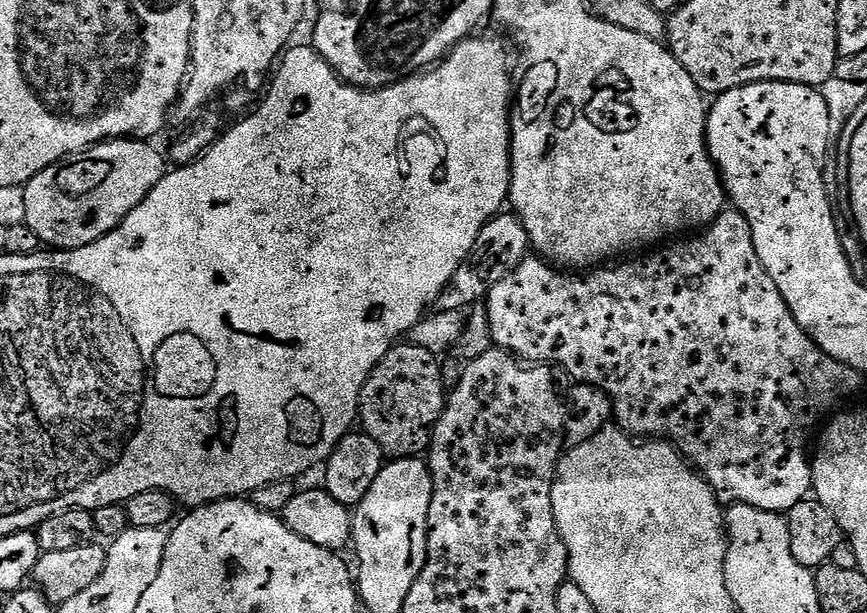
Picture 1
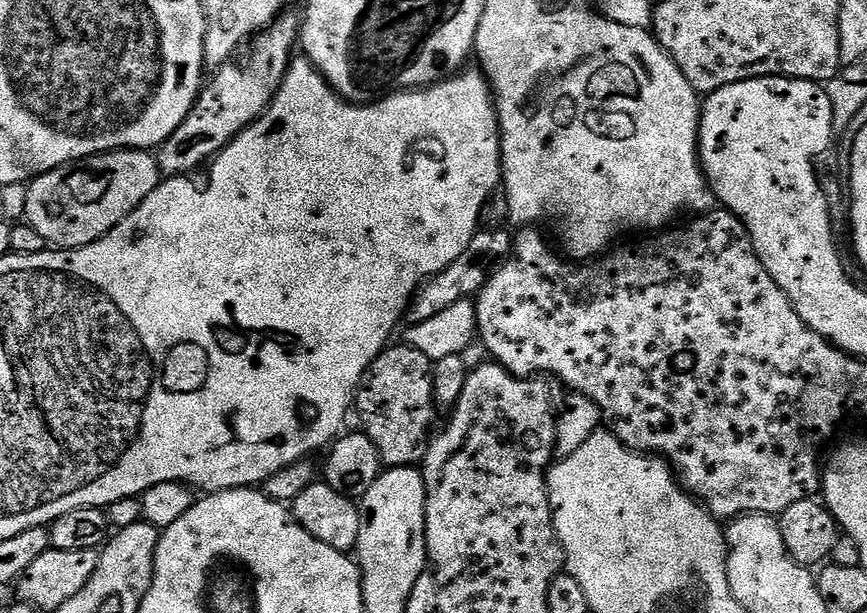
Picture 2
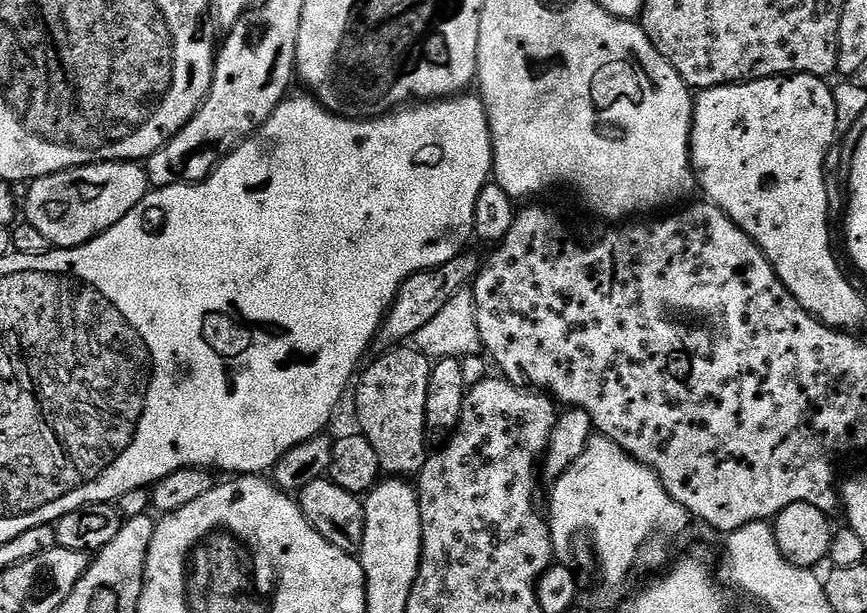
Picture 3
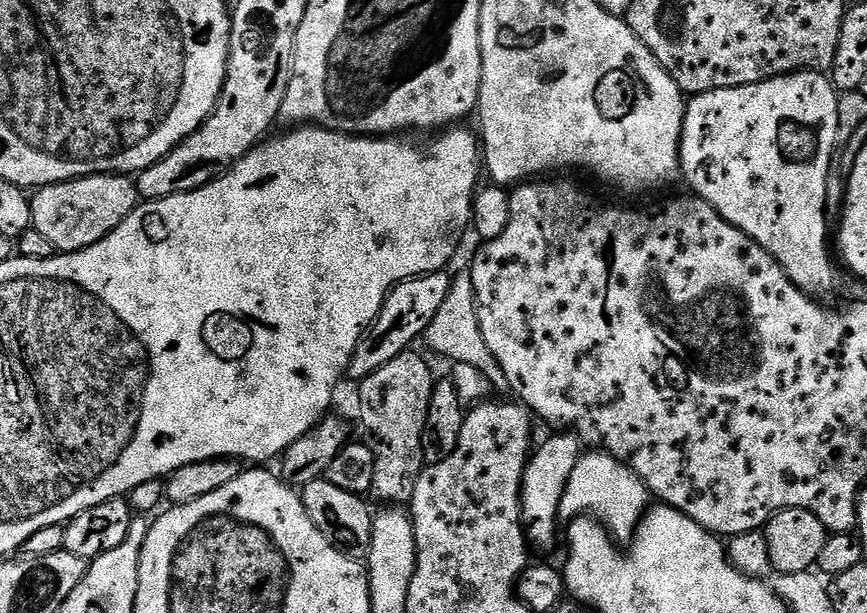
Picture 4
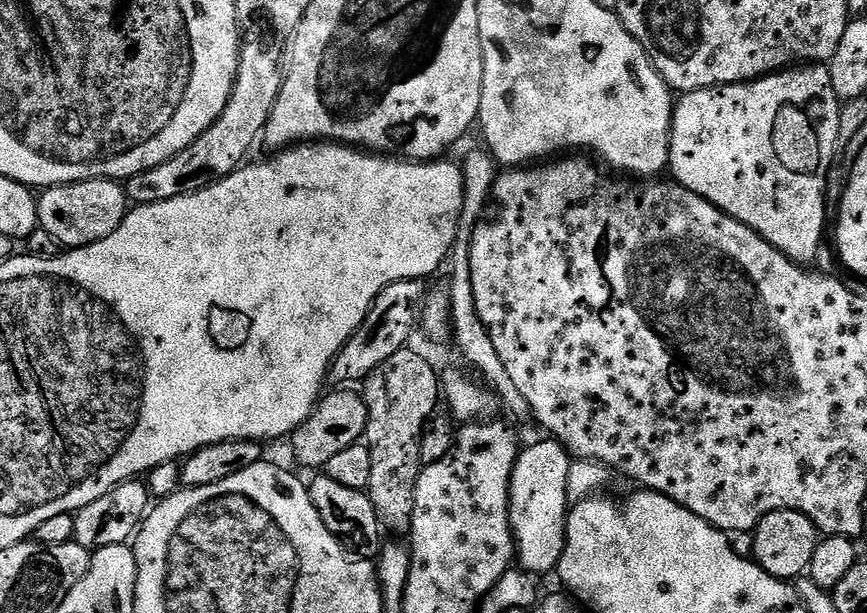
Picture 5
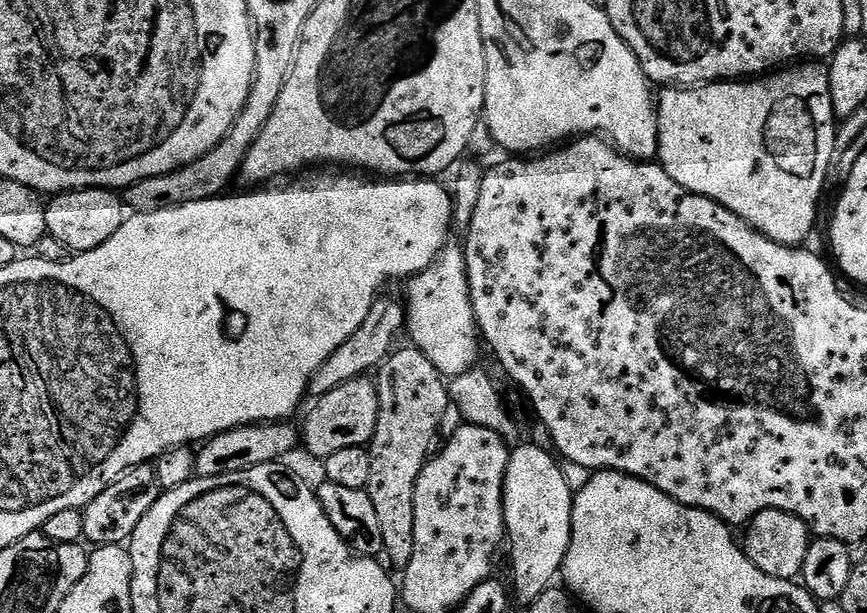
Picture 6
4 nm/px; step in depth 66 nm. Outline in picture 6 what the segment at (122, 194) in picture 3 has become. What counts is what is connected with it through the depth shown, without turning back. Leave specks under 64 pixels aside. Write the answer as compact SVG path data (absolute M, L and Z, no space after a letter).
M82 188L61 192L51 197L46 204L48 236L58 243L72 248L73 253L89 252L106 242L126 219L126 205L115 191L107 188Z

